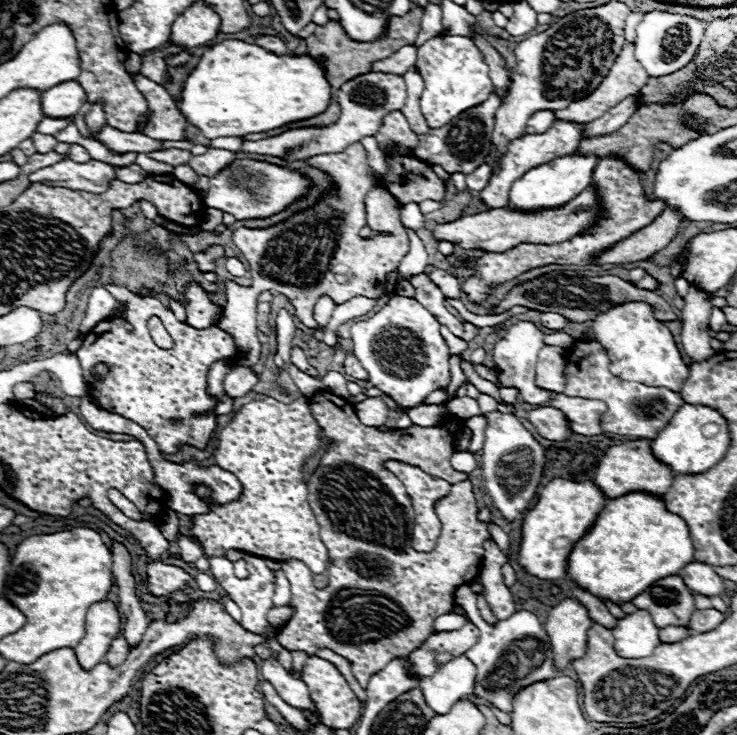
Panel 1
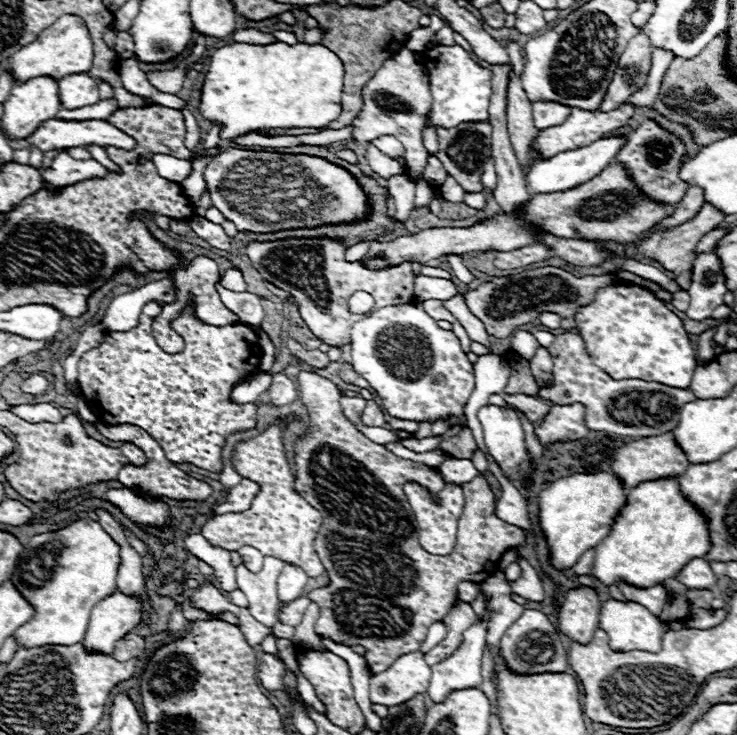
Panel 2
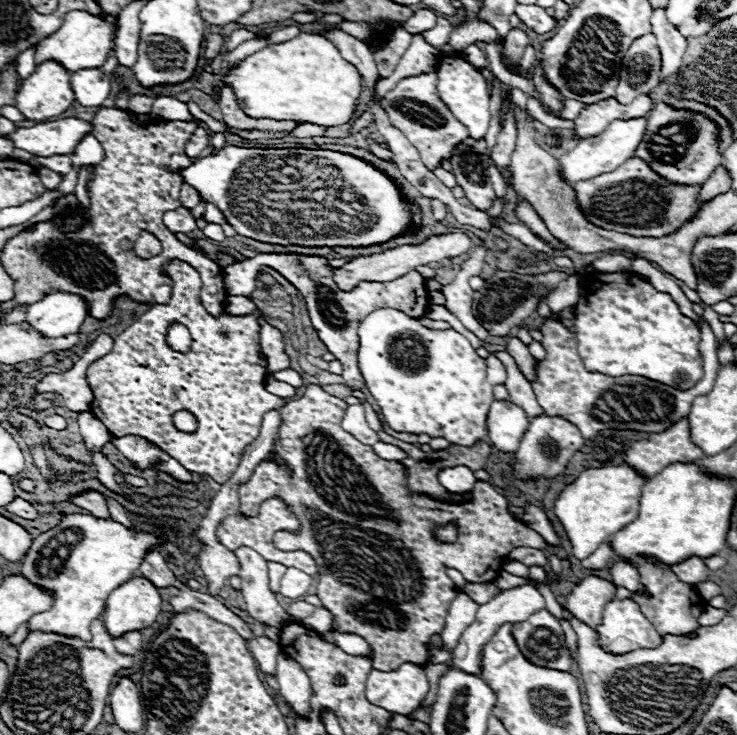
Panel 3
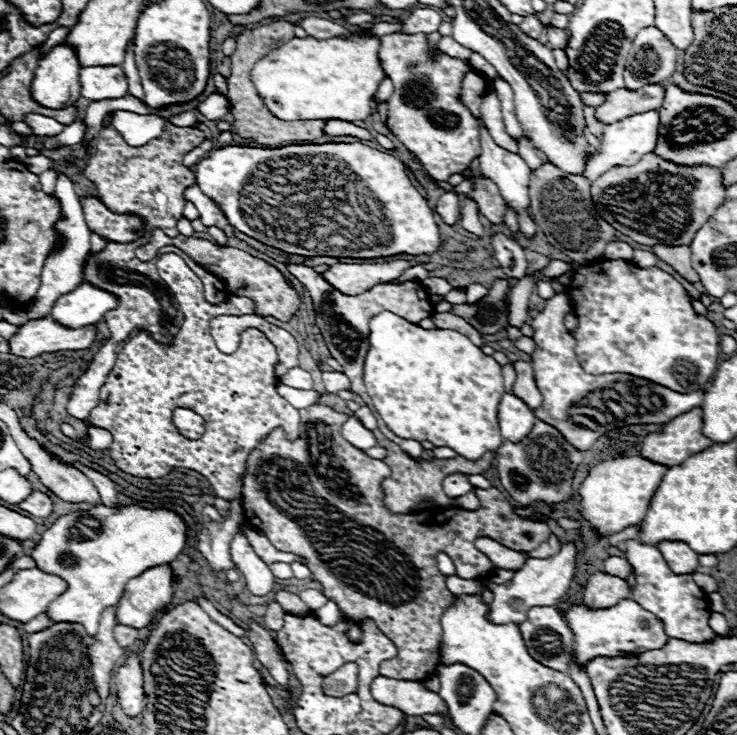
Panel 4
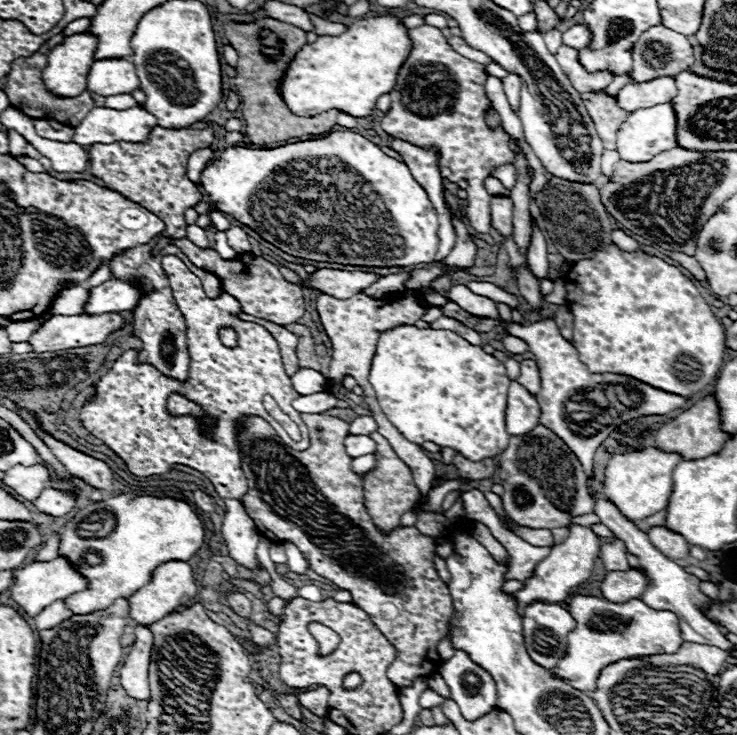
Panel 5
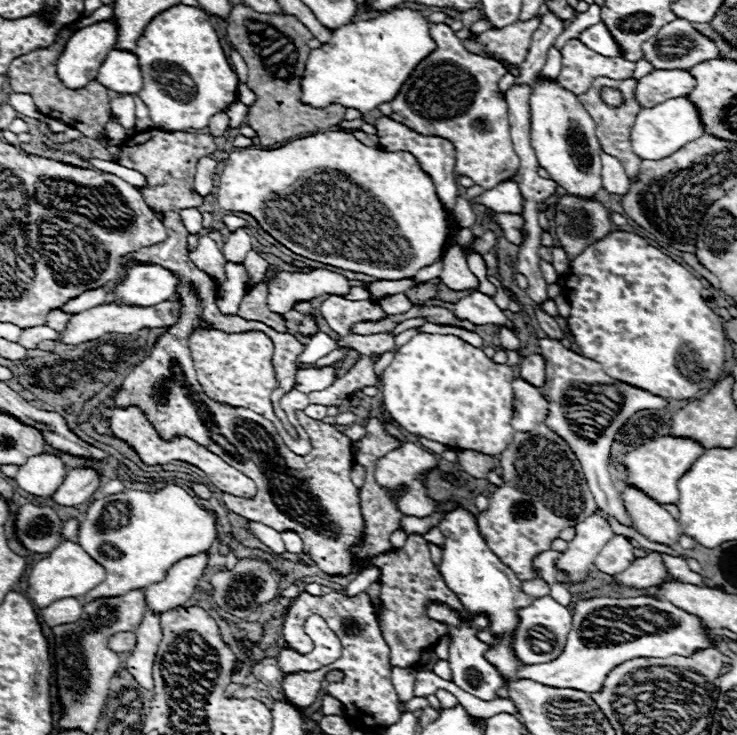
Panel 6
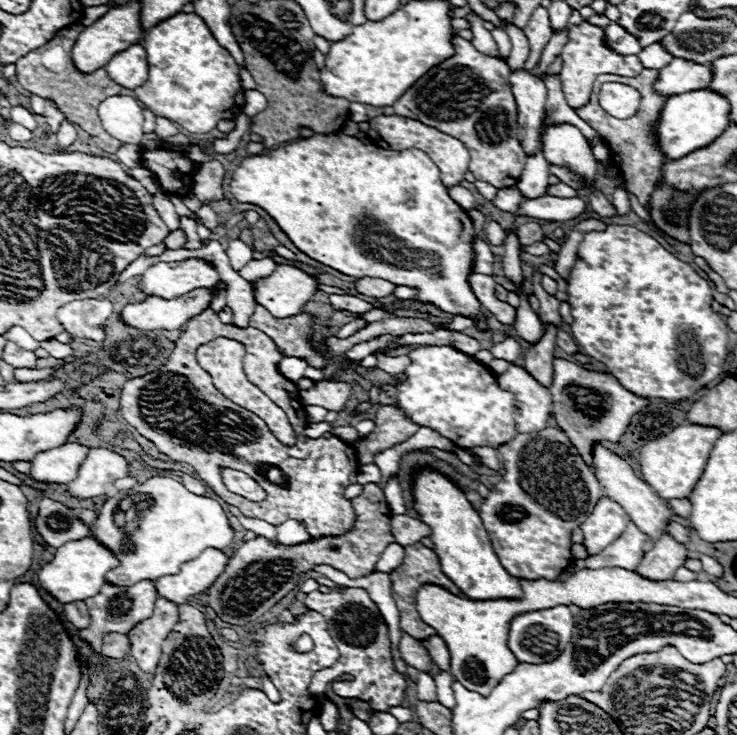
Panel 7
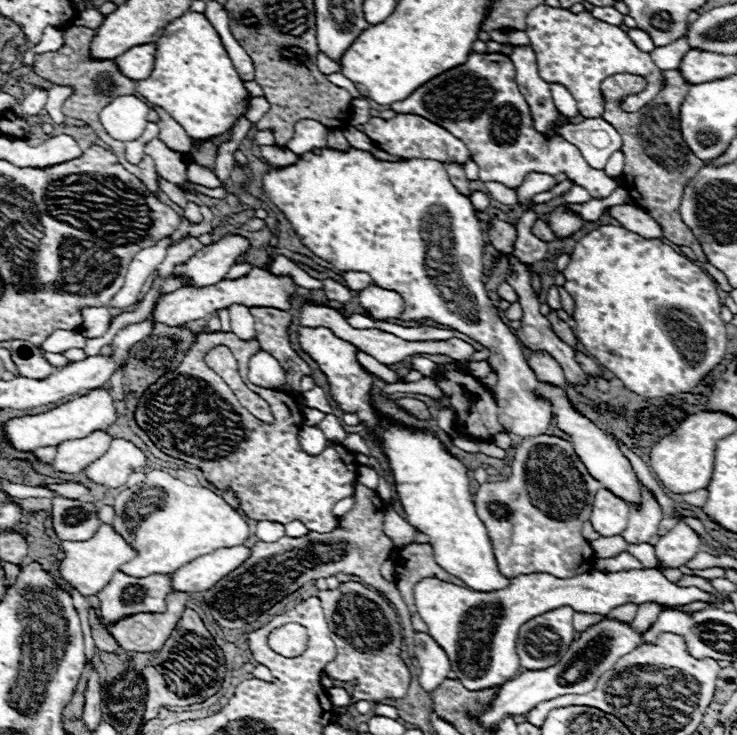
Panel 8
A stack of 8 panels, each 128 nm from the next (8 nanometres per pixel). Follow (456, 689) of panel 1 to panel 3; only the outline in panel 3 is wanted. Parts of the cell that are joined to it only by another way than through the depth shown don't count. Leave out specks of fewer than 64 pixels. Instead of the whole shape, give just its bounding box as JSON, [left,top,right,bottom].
[448,586,544,676]

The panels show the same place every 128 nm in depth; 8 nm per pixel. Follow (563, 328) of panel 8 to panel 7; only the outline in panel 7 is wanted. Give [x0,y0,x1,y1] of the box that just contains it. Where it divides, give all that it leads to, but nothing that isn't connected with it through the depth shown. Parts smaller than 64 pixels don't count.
[532,270,562,326]

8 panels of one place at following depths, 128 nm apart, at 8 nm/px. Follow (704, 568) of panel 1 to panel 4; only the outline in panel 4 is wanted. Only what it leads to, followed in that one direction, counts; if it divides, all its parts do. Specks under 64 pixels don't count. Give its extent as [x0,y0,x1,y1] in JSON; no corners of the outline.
[658,542,698,574]

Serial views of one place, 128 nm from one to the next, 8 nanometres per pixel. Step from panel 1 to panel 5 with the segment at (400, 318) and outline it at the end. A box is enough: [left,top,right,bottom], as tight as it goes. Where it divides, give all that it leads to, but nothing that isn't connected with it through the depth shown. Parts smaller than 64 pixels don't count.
[370,324,510,462]

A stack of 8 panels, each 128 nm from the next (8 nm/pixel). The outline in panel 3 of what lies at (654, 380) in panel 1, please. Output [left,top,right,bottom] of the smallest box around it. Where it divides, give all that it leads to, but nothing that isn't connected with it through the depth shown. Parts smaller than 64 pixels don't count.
[574,272,704,390]

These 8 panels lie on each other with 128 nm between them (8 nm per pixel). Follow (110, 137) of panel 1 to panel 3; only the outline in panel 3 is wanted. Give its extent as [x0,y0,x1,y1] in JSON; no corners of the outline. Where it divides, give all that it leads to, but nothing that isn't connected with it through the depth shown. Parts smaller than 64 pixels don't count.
[8,118,92,156]

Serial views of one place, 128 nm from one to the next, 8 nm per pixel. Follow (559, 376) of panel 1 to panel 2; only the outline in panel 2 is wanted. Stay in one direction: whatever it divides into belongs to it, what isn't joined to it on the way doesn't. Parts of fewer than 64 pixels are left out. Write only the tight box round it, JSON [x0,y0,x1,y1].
[530,346,552,388]

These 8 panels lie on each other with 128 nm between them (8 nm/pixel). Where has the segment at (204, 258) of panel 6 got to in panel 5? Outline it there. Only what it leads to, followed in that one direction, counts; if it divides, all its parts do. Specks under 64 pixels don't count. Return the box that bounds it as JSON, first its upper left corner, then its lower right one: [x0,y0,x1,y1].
[186,224,210,248]

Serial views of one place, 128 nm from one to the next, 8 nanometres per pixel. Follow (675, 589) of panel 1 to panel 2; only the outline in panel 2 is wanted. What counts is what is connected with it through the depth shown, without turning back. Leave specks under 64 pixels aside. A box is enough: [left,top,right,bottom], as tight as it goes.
[618,582,670,616]

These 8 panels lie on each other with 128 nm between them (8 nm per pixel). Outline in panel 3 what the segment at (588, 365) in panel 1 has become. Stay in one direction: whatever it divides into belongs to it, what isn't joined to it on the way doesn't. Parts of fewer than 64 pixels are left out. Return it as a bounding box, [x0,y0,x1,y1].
[532,258,720,440]

